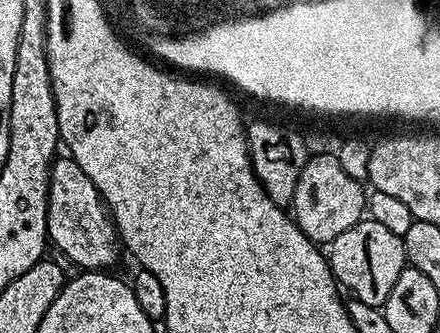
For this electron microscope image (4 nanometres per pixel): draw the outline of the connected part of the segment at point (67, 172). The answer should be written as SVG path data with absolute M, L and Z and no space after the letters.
M69 157L55 158L50 166L46 229L49 242L53 246L55 243L78 269L110 269L118 259L118 228L106 210L106 202L102 200L96 185L92 185L92 177L88 177L88 173L84 173L84 169L80 169L80 165Z

